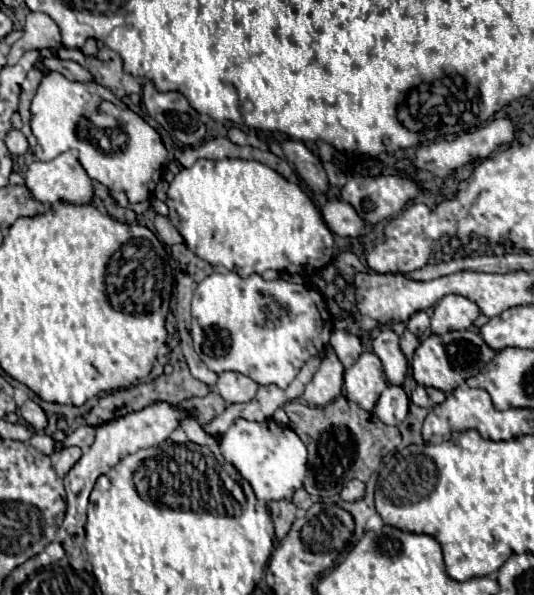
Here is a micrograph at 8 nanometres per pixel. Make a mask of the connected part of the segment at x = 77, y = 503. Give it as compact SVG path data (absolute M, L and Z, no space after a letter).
M158 402L154 406L148 406L146 410L134 412L134 414L126 414L122 418L110 420L102 426L96 428L96 440L94 444L82 454L82 458L72 466L72 470L64 476L64 488L66 488L66 518L62 528L82 540L84 538L84 524L86 524L86 506L88 506L88 496L94 488L94 482L100 474L106 474L112 466L118 464L118 460L122 460L128 454L134 454L142 448L150 448L150 446L158 446L160 442L164 442L176 428L180 418L184 418L188 414L182 414L182 410L174 410L174 406L166 404L166 402Z

